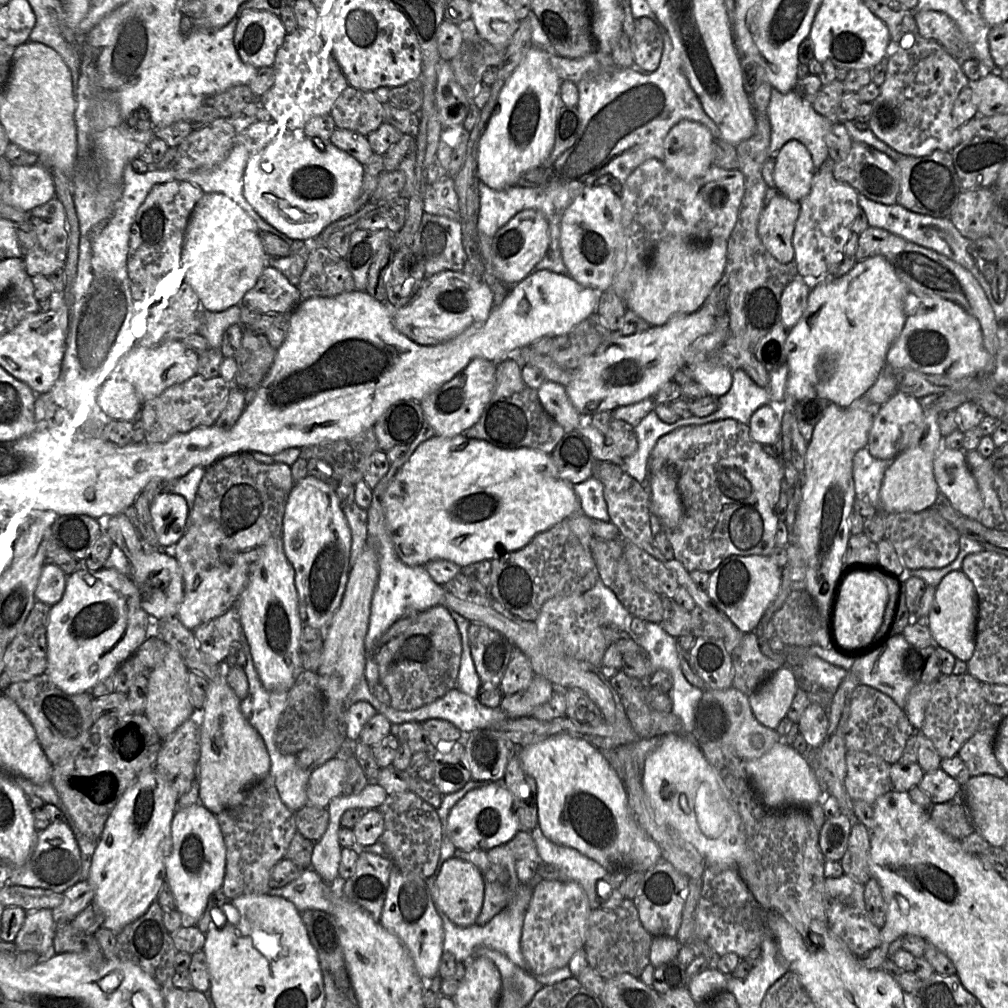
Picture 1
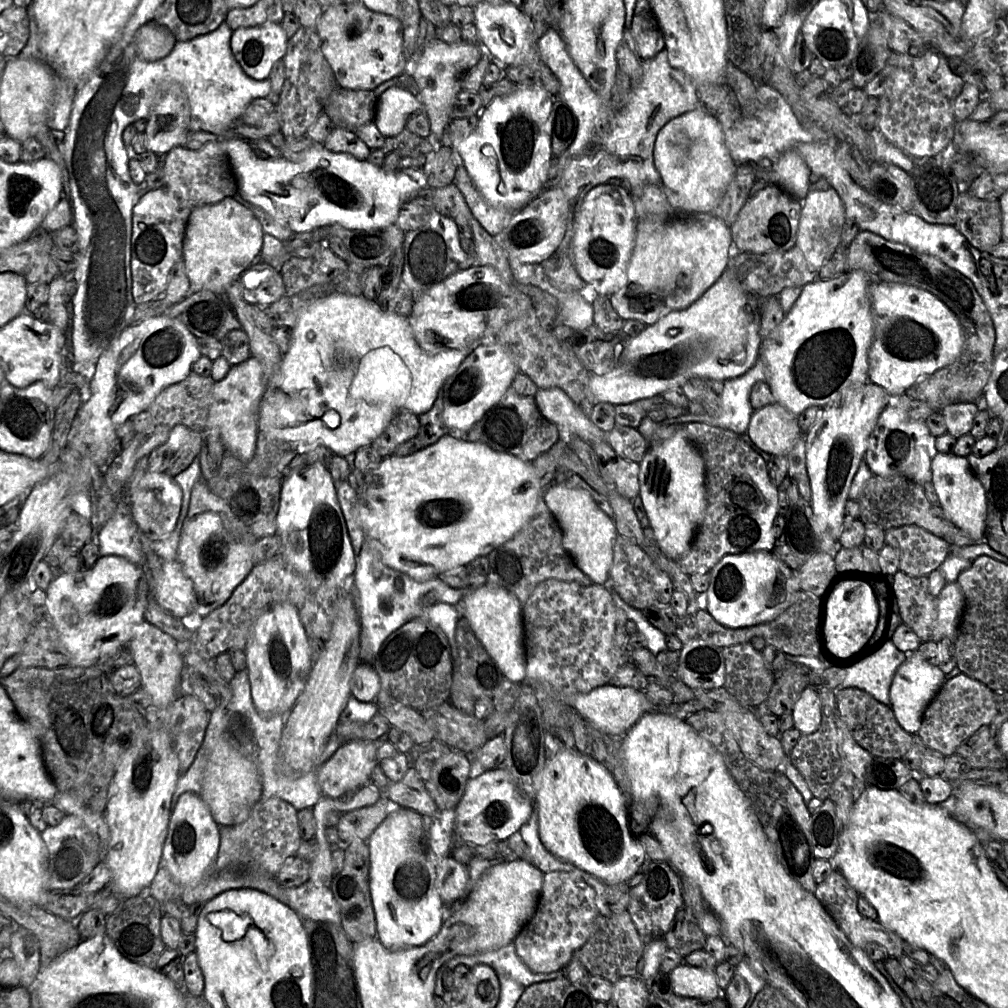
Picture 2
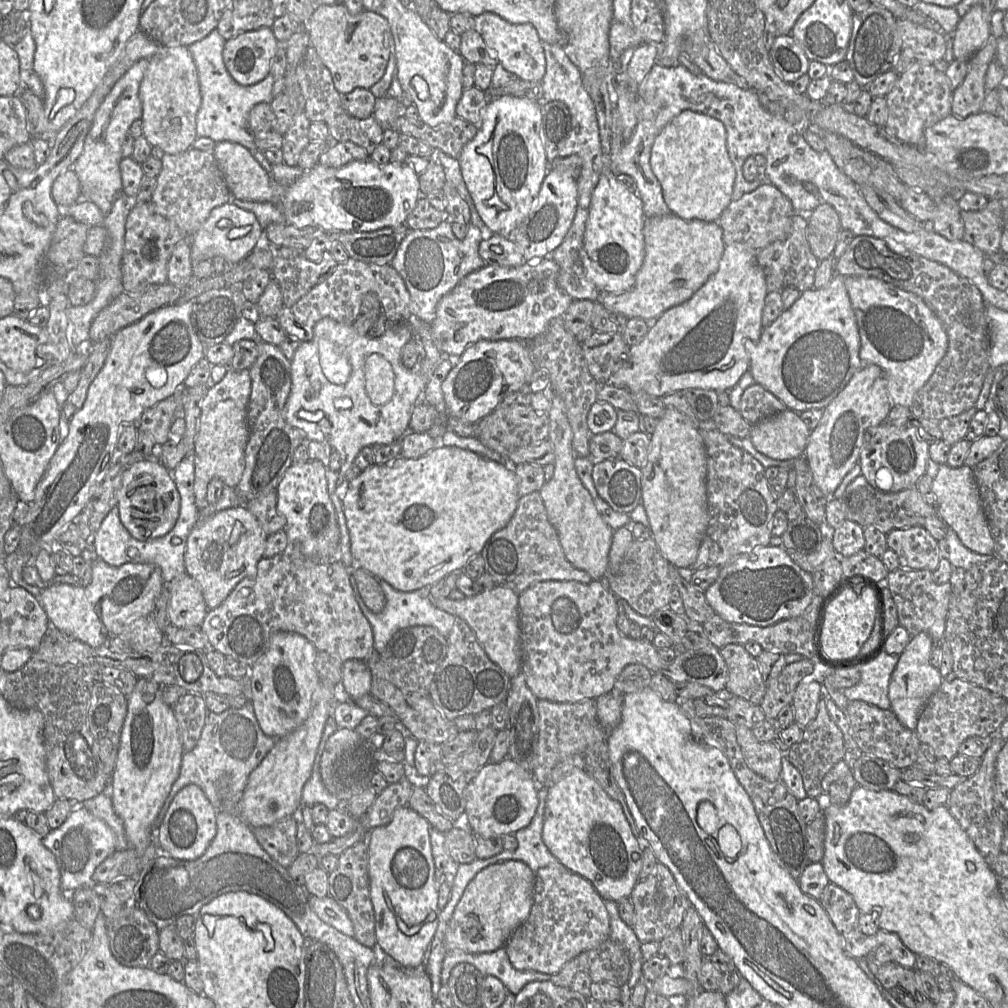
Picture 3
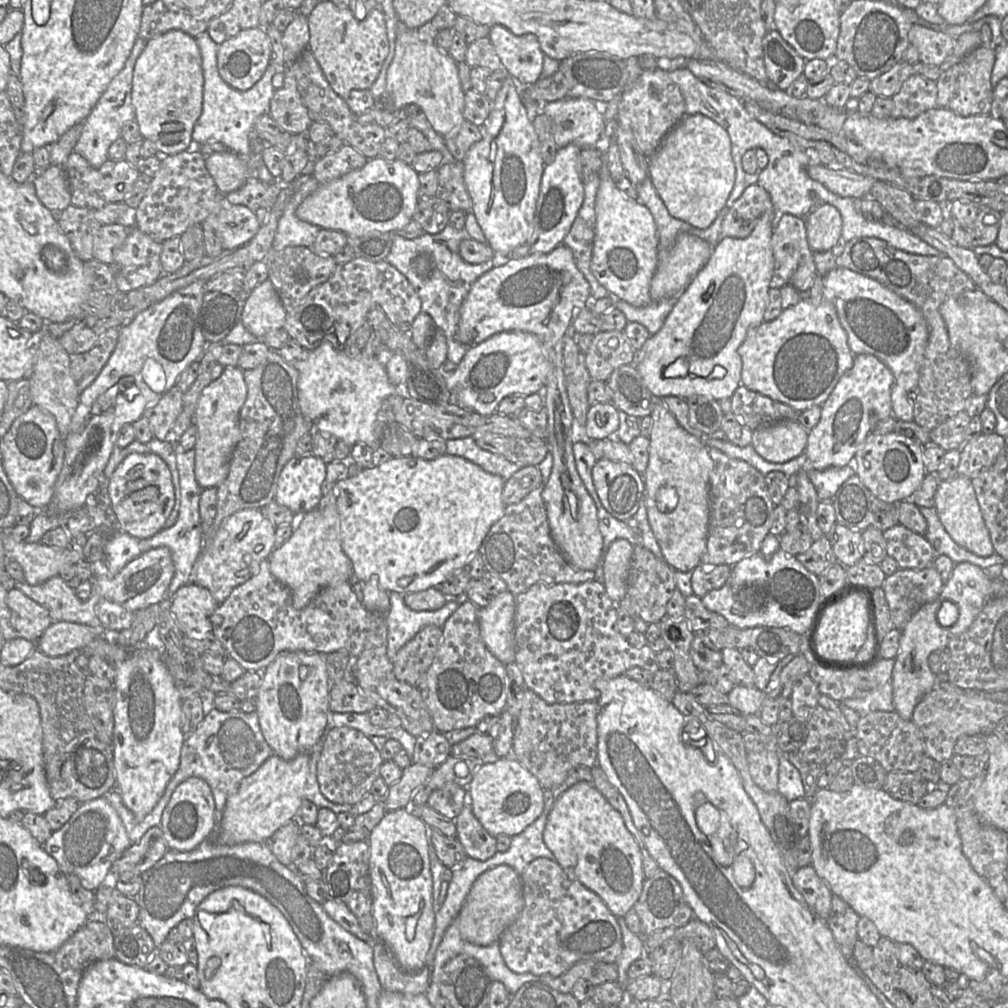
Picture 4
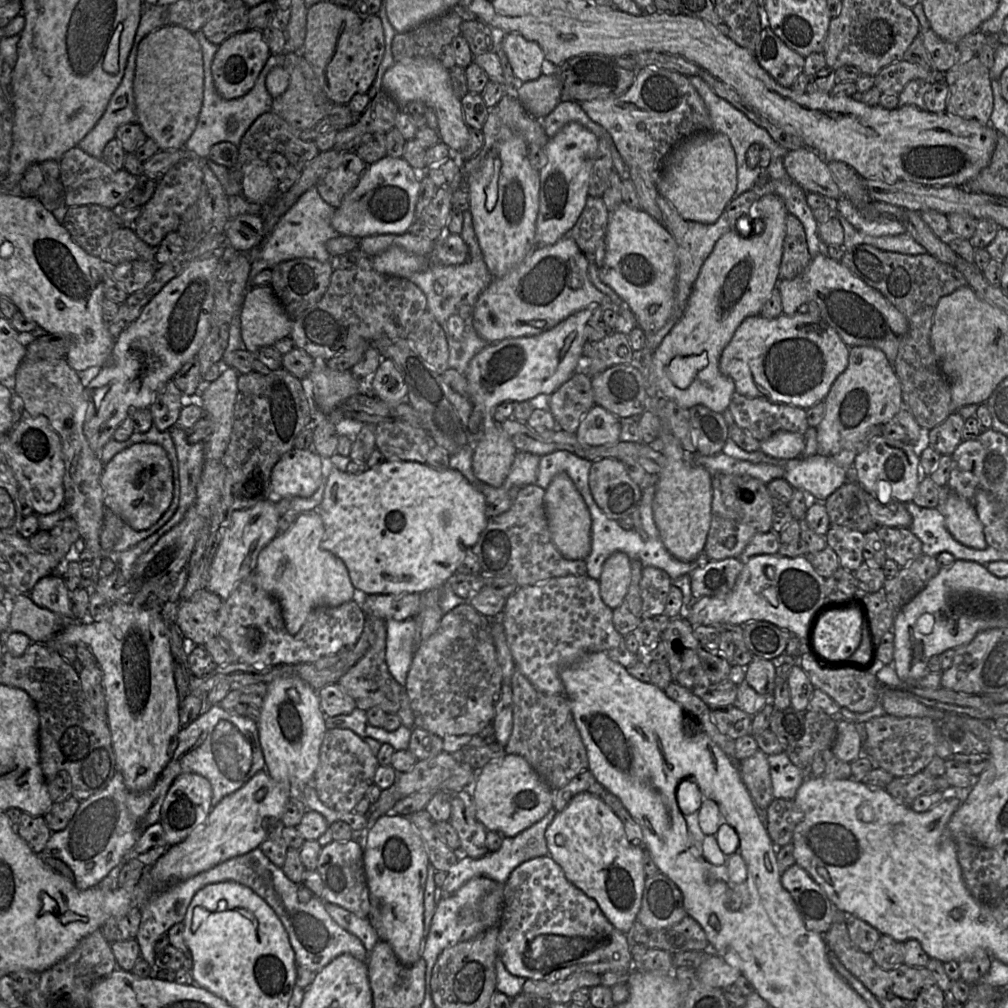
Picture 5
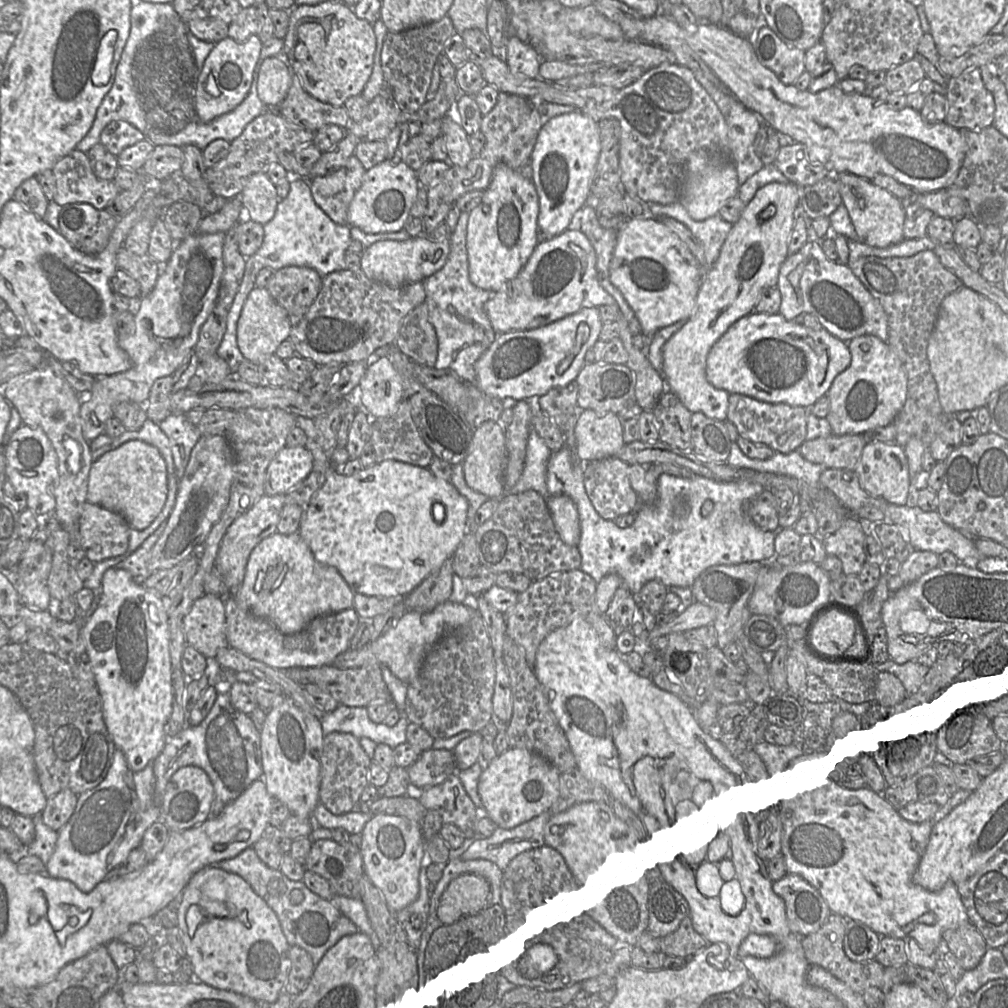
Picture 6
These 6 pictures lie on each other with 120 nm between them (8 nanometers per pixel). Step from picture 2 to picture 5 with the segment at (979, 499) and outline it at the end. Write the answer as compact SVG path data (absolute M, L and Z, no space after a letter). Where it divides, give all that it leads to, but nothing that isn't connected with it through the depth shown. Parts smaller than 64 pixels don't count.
M941 488L941 510L947 530L961 544L976 550L988 547L984 537L983 526L976 509L970 501L956 493Z

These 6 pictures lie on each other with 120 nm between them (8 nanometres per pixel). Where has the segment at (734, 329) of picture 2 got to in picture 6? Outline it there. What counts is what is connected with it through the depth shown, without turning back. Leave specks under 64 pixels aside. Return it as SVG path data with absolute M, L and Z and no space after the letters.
M772 182L761 187L734 223L720 254L704 275L693 314L686 324L673 334L663 347L662 375L666 389L677 395L691 412L702 412L707 417L725 421L730 394L715 388L706 378L707 356L714 343L740 318L751 314L765 288L777 285L781 265L788 257L789 239L795 221L795 210L801 204L801 186L792 182Z

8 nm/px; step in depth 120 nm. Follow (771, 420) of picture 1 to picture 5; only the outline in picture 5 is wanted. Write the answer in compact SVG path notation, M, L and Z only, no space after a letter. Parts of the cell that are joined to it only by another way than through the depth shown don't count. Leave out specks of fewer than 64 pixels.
M779 431L760 441L760 451L776 459L793 459L801 456L805 447L804 434Z

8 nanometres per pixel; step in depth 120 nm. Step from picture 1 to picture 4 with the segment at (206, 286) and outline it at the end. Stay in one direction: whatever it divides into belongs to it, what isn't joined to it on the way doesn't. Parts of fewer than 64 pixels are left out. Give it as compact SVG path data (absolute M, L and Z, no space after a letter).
M225 204L217 222L217 236L223 250L235 250L248 243L259 231L255 213L246 206Z

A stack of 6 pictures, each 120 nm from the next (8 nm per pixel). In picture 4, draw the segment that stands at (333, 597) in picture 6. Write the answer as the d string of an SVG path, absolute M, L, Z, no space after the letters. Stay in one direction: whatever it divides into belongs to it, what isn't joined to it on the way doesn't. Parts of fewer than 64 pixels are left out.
M335 483L328 484L328 492L317 507L301 517L298 528L281 547L272 551L268 561L273 576L290 590L297 610L307 606L323 589L350 580L353 569L341 545Z

